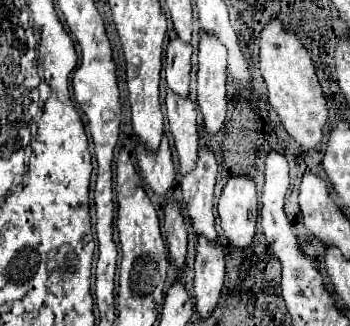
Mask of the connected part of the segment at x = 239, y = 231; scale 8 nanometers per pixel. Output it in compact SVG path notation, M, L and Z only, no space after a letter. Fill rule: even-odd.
M233 175L217 199L221 227L231 245L245 249L253 243L257 221L257 185L253 179Z

